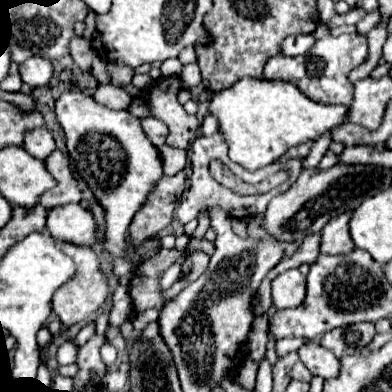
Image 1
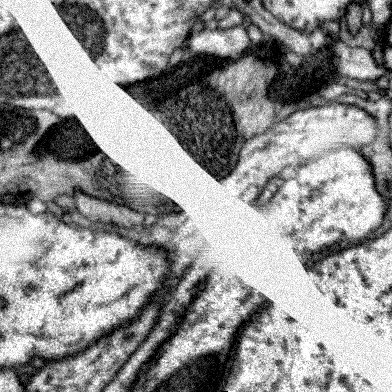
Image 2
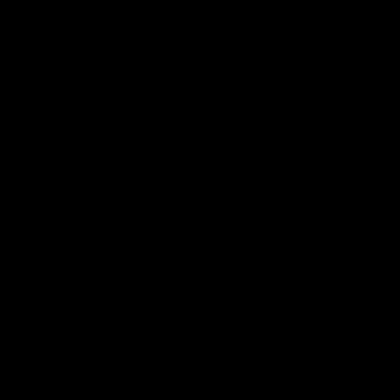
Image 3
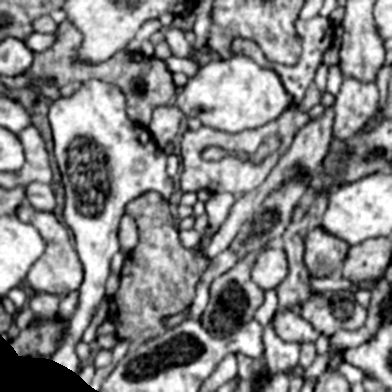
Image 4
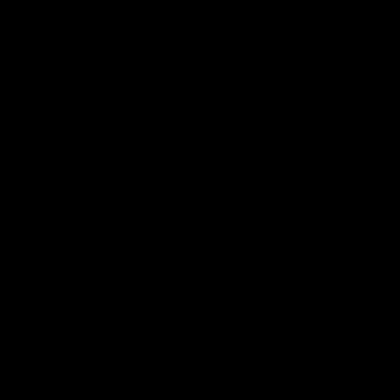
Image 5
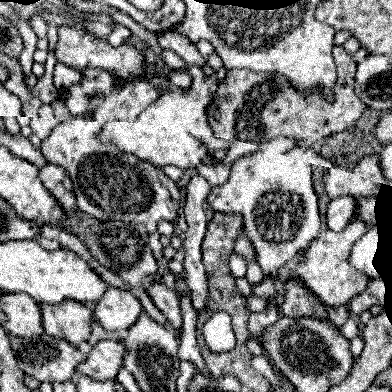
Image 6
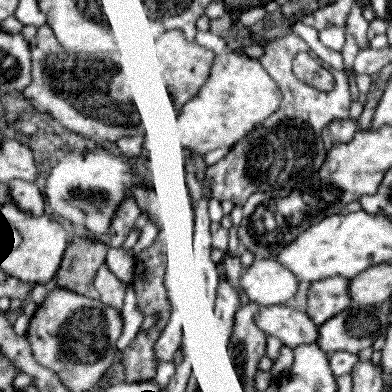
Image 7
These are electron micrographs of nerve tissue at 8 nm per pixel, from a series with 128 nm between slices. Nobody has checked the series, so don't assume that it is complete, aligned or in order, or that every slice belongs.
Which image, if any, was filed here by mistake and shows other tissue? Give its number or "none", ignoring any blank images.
2

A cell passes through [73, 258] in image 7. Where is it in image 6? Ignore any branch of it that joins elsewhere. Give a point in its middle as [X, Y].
[298, 303]

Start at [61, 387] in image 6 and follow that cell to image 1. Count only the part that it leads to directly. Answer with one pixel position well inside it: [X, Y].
[296, 390]

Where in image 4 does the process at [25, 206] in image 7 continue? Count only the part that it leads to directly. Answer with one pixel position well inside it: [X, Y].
[40, 196]

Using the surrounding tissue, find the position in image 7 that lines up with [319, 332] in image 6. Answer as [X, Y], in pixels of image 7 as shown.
[59, 319]

